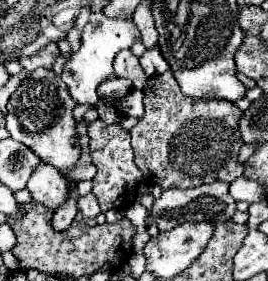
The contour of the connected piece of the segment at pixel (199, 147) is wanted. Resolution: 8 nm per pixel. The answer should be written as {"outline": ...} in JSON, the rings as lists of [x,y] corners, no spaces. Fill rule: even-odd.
{"outline":[[[171,71],[149,77],[143,87],[145,117],[131,129],[131,147],[135,165],[143,171],[143,181],[149,185],[171,187],[199,187],[209,181],[233,183],[243,175],[239,163],[239,149],[243,139],[239,121],[243,111],[223,99],[193,99],[185,97]]]}

